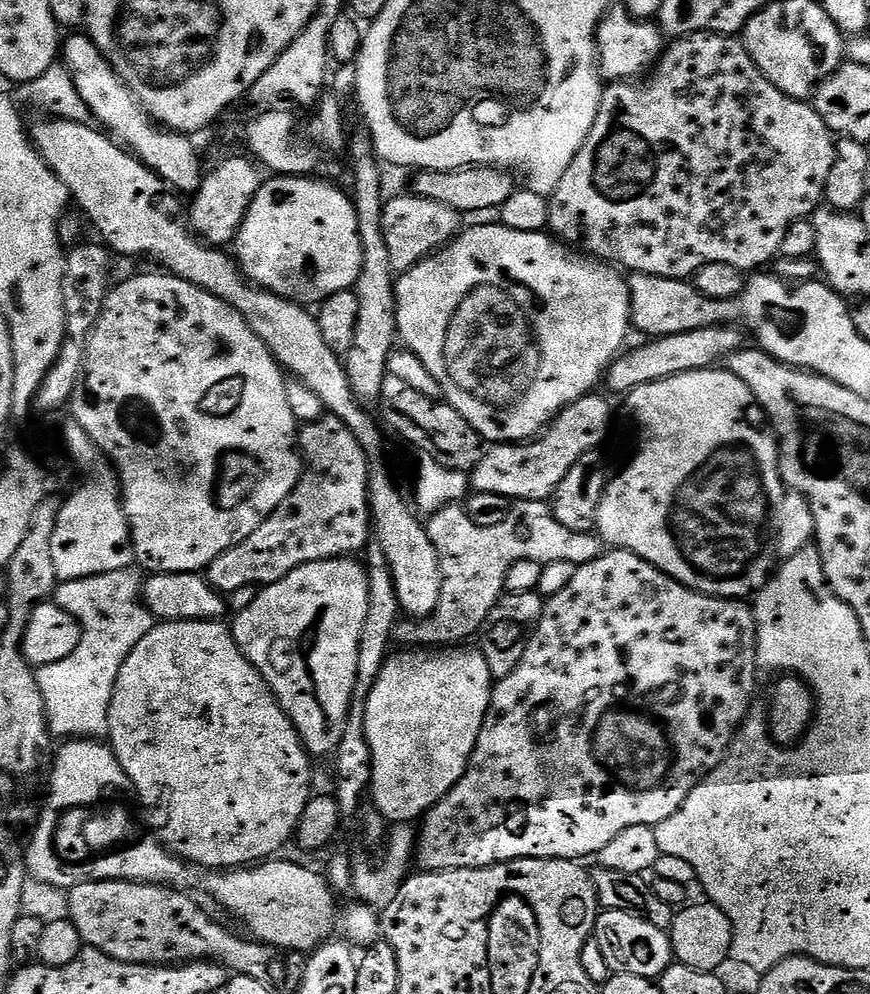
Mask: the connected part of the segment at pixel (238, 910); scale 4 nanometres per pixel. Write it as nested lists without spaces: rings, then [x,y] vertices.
[[[272,858],[235,870],[212,870],[204,874],[200,884],[226,911],[233,912],[255,939],[265,944],[308,954],[333,939],[336,924],[344,931],[343,939],[353,946],[367,946],[381,939],[380,917],[371,904],[348,904],[336,920],[338,896],[327,879],[312,868],[280,859]]]

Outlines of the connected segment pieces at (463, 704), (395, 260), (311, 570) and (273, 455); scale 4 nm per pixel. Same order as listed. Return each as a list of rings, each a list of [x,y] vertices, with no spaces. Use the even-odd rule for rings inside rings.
[[[440,646],[435,650],[400,650],[397,654],[389,655],[388,659],[385,660],[382,666],[382,674],[378,674],[378,682],[374,682],[374,690],[370,690],[370,698],[366,702],[366,738],[368,739],[368,745],[372,751],[372,787],[370,789],[370,800],[373,800],[375,811],[379,812],[381,816],[384,817],[385,821],[395,822],[398,824],[406,824],[409,822],[416,822],[421,819],[430,809],[435,806],[435,804],[444,797],[447,792],[450,791],[455,784],[461,780],[464,776],[465,770],[467,770],[468,765],[472,763],[472,751],[474,746],[478,742],[478,734],[482,730],[482,722],[486,718],[486,710],[490,706],[490,698],[492,697],[492,690],[494,687],[494,678],[490,674],[490,666],[486,662],[486,658],[481,654],[479,647],[476,646]]]
[[[415,194],[396,196],[387,201],[382,214],[382,234],[386,238],[387,253],[390,254],[390,266],[396,274],[411,270],[433,252],[455,240],[461,231],[461,213],[450,206],[442,206],[442,202],[427,200]]]
[[[359,559],[319,560],[318,562],[310,562],[306,566],[298,566],[298,570],[286,574],[286,578],[282,578],[278,582],[263,585],[255,593],[257,596],[237,614],[236,621],[231,621],[230,627],[235,645],[242,650],[244,657],[260,671],[260,677],[266,681],[277,700],[280,701],[282,710],[298,730],[300,741],[303,742],[304,749],[308,751],[309,757],[331,757],[335,753],[338,742],[342,742],[342,734],[346,734],[348,711],[354,694],[354,678],[358,674],[358,638],[362,638],[362,622],[366,622],[366,614],[362,610],[362,594],[367,593],[367,591],[368,573],[365,565]]]
[[[143,274],[130,276],[121,279],[119,281],[120,285],[117,283],[109,291],[106,302],[102,306],[102,314],[98,318],[98,322],[88,339],[86,358],[84,359],[84,374],[76,384],[76,389],[70,401],[70,412],[76,415],[73,416],[75,423],[80,424],[82,430],[86,430],[88,437],[95,442],[97,449],[107,457],[113,469],[118,473],[118,483],[122,489],[124,517],[128,520],[128,530],[132,538],[132,554],[135,563],[137,565],[141,564],[146,570],[145,573],[148,574],[155,574],[157,572],[203,573],[210,566],[210,562],[214,562],[214,558],[218,558],[218,554],[222,554],[226,550],[238,546],[238,542],[250,538],[250,534],[254,534],[254,530],[258,530],[258,526],[262,526],[262,522],[266,522],[266,518],[270,518],[270,514],[274,514],[274,510],[278,510],[278,506],[296,489],[296,484],[300,481],[300,473],[302,471],[302,453],[298,447],[298,421],[296,421],[294,414],[290,410],[289,400],[286,399],[285,373],[282,371],[278,361],[272,356],[271,350],[258,338],[258,334],[254,334],[254,330],[250,330],[250,326],[242,318],[242,314],[234,311],[226,301],[219,300],[214,294],[210,294],[182,278],[171,274],[160,275],[164,276],[143,276]]]

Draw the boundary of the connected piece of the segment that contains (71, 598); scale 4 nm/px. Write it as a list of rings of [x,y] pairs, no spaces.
[[[123,568],[108,574],[94,574],[90,578],[65,580],[54,593],[54,603],[79,622],[80,641],[70,658],[62,658],[62,662],[53,664],[42,664],[35,669],[38,690],[42,690],[48,731],[53,737],[85,740],[107,737],[110,698],[118,670],[122,670],[122,662],[126,662],[130,650],[134,650],[134,646],[138,646],[138,642],[142,642],[142,638],[146,638],[146,634],[150,634],[154,627],[153,614],[142,599],[141,577],[136,577],[134,573],[132,568]]]

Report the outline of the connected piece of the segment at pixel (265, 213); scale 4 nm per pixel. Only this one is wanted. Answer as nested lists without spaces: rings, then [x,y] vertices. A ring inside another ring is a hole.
[[[273,175],[268,179],[261,183],[258,194],[254,194],[254,202],[250,202],[250,210],[246,210],[246,218],[234,241],[234,259],[241,275],[249,284],[267,288],[269,292],[305,306],[319,305],[330,294],[349,291],[363,266],[353,197],[328,184],[332,182],[324,178]]]

